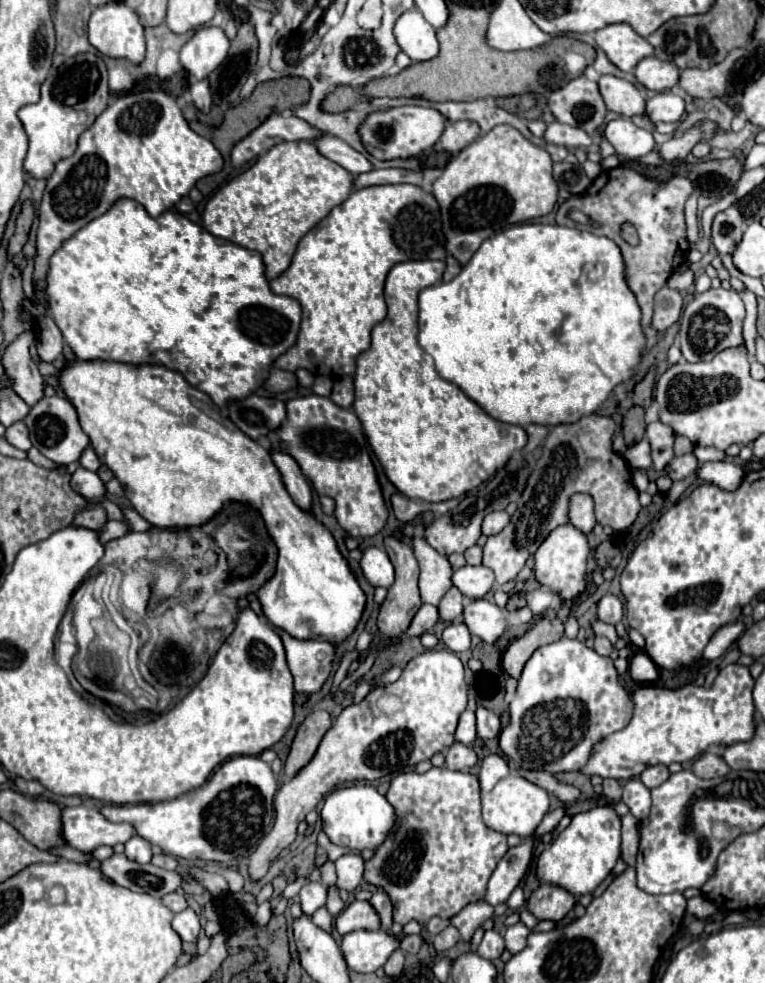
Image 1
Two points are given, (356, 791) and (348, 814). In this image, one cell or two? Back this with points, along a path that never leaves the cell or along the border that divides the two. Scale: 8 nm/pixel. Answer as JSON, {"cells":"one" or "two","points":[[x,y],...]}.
{"cells":"one","points":[[349,803]]}

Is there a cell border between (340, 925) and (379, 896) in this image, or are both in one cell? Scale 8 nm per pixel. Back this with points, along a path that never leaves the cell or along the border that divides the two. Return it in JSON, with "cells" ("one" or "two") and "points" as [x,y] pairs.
{"cells":"two","points":[[369,901],[370,905],[372,905],[374,911],[376,911],[378,917],[380,918],[380,930]]}

